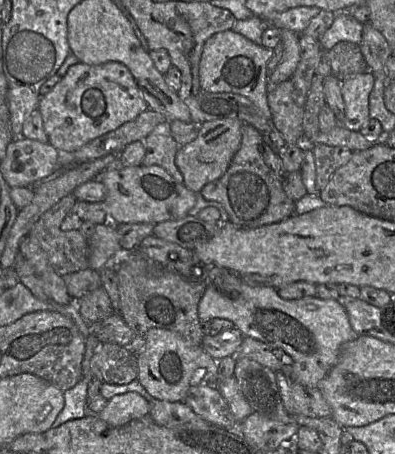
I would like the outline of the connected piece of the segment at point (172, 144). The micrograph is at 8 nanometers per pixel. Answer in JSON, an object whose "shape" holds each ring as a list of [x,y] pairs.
{"shape":[[[169,121],[158,124],[143,140],[145,156],[141,165],[159,165],[177,182],[183,183],[183,175],[175,164],[179,145],[172,136]]]}

